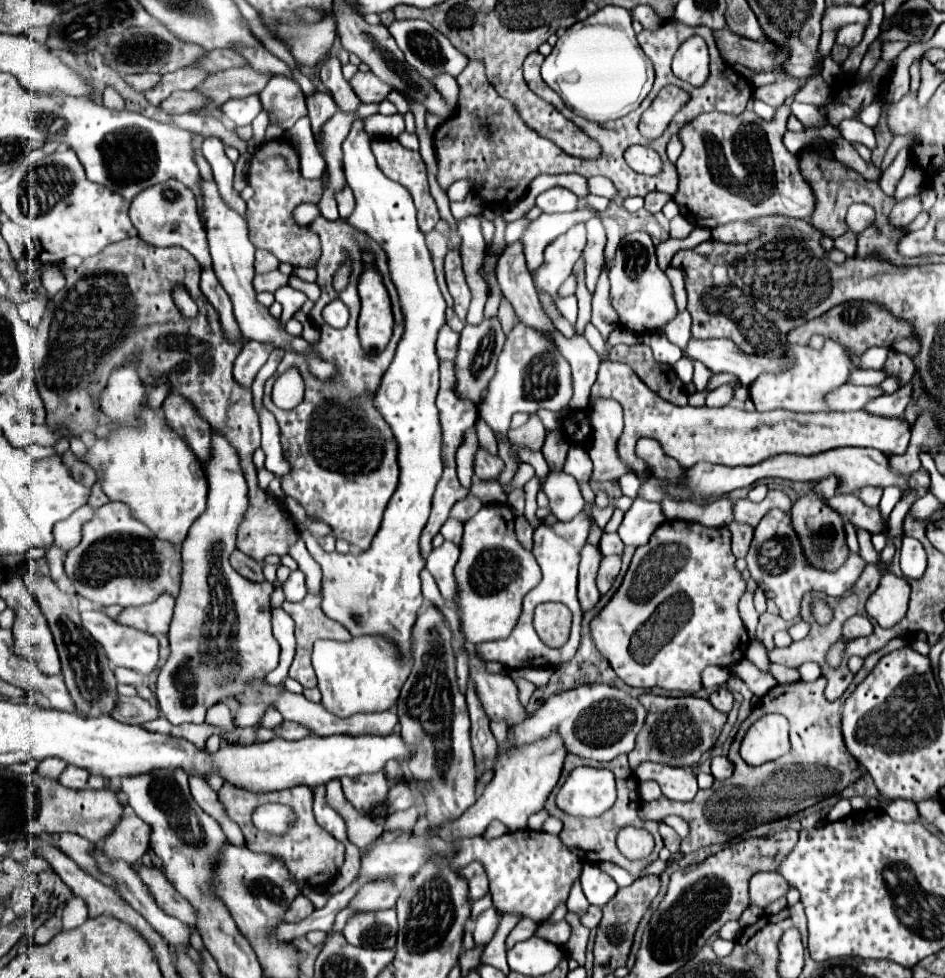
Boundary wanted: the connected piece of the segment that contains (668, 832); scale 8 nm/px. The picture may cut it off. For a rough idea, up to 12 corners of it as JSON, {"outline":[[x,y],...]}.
{"outline":[[659,824],[665,846],[675,854],[681,838],[667,824]]}

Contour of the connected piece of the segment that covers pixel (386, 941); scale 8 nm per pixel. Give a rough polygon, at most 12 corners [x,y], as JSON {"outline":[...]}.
{"outline":[[395,908],[355,912],[343,928],[347,942],[395,948]]}

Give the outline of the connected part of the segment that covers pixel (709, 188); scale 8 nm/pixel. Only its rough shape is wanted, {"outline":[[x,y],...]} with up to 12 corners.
{"outline":[[707,112],[679,130],[673,200],[693,226],[811,218],[771,120]]}

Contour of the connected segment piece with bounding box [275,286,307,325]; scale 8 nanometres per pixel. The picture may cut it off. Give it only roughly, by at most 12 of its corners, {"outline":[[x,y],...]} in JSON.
{"outline":[[291,286],[279,288],[275,301],[283,308],[279,317],[285,325],[303,306],[307,296]]}

